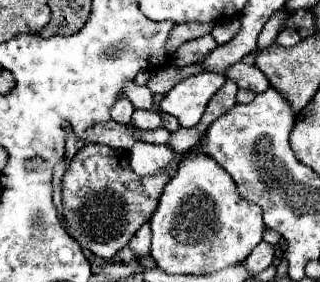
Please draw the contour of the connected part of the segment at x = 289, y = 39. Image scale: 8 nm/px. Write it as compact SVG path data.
M283 30L279 33L274 43L280 44L284 47L290 47L297 44L301 40L300 35L296 31Z

